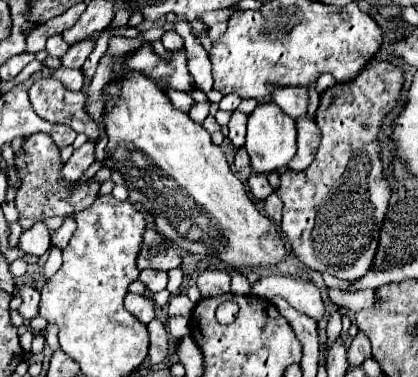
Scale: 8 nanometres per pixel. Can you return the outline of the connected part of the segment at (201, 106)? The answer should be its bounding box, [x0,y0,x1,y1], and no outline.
[190,102,210,122]

